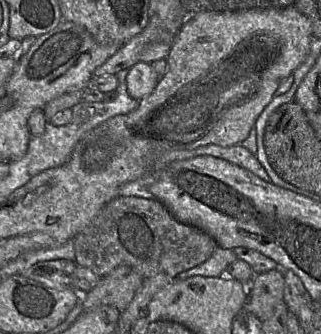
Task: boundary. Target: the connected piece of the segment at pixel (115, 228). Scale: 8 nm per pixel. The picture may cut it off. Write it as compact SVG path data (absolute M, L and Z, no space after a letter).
M122 195L105 204L90 224L74 238L76 264L91 269L100 277L109 274L118 266L128 265L143 278L158 274L176 278L180 273L208 260L216 248L217 243L208 233L178 221L160 201Z

